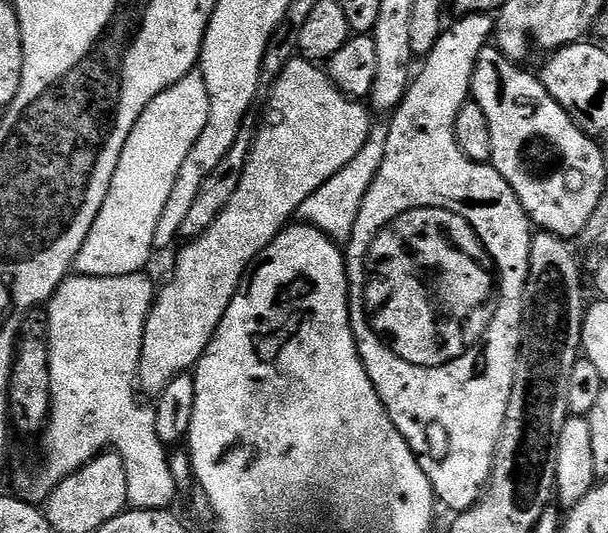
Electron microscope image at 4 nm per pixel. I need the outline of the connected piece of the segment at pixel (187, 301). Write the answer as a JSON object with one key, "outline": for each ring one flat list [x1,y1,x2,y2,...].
{"outline":[[306,58,291,60,271,85,269,95,271,101,267,104,267,121,260,123,255,132,255,142,251,145,237,194,229,198,229,206,221,210,217,222,213,222,209,230,184,243,187,245,180,250,179,257,175,260,175,277,164,288,162,285,158,289,155,303,151,305,151,312,147,315,138,387,146,395,148,392,151,398,158,398,165,386,173,382,173,378,184,375,199,363,213,334,219,328,221,318,225,318,225,310,229,310,229,302,233,302,233,294,239,288,248,266,255,261,261,250,265,250,265,246,274,242,279,233,292,223,309,194,325,186,325,182,329,182,329,178,333,178,333,174,337,174,341,166,349,166,349,162,357,158,357,153,361,146,365,146,371,133,373,119,371,120,372,113,368,105,346,96,318,63]]}

